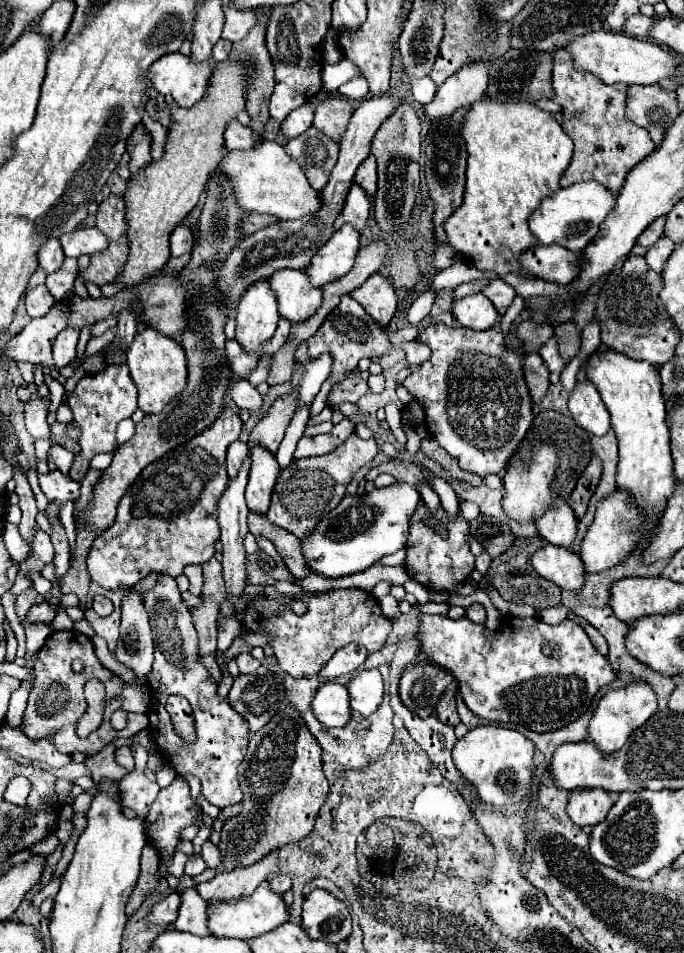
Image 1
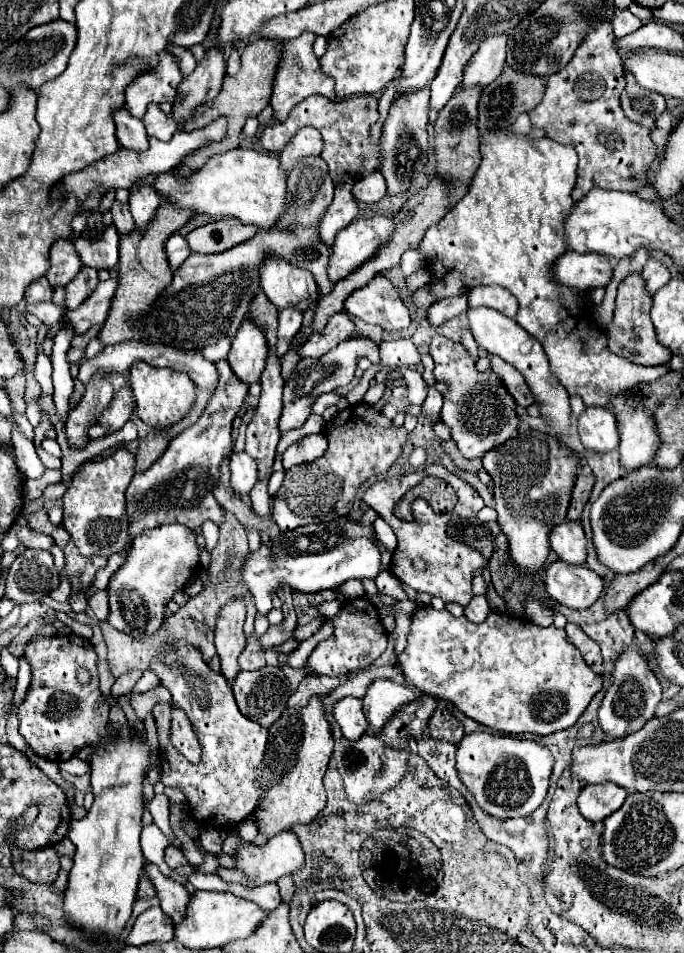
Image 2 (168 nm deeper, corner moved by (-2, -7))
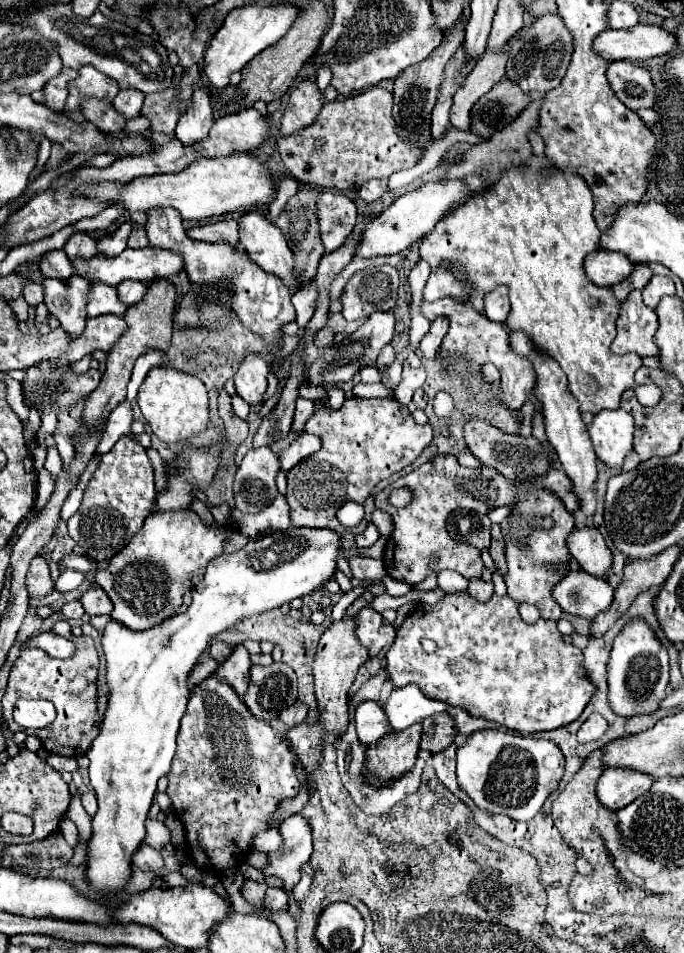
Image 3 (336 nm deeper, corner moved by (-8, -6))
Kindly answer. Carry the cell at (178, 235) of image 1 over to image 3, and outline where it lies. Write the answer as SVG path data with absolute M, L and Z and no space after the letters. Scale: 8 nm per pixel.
M144 247L144 249L126 249L122 251L122 255L114 257L114 259L100 259L100 255L96 255L94 259L90 259L90 263L72 263L74 269L82 275L88 275L90 281L98 279L106 285L118 285L124 279L136 279L136 281L150 281L154 277L174 277L178 275L184 265L182 265L182 255L170 249L160 249L160 247Z

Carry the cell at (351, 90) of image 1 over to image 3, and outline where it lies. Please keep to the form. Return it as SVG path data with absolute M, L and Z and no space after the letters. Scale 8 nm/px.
M304 77L304 81L298 81L290 91L290 99L282 115L280 133L290 135L308 127L316 119L324 101L334 101L336 97L338 91L332 85L328 85L322 95L314 77Z

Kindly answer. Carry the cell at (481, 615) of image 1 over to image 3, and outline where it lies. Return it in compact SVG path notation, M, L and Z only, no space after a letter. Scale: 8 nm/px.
M472 579L470 585L468 585L468 595L478 599L480 603L486 603L490 601L490 597L494 595L494 589L492 589L492 583L486 583L482 579Z

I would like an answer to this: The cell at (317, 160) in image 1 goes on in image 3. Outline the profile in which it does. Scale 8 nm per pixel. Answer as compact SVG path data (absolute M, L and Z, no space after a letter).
M298 187L298 193L288 199L288 203L286 203L284 211L278 215L278 219L272 219L272 223L284 233L288 247L294 253L296 277L302 283L308 283L316 275L318 261L324 255L324 245L320 239L320 225L318 225L318 207L316 207L320 191L322 191L320 187Z

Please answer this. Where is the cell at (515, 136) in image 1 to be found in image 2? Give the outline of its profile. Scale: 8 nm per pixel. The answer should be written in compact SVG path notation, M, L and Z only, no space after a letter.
M498 132L482 138L480 154L482 162L472 178L468 194L448 212L448 216L430 226L420 242L418 250L426 258L432 280L430 290L420 288L412 296L414 308L428 310L438 300L466 294L478 285L504 286L518 300L516 322L544 346L554 376L566 386L570 396L580 396L586 406L608 408L612 396L632 388L638 382L650 382L664 376L668 372L664 366L636 366L626 358L612 354L606 346L606 332L594 326L592 314L580 304L580 290L568 288L552 276L554 262L566 252L564 220L574 208L570 194L576 186L576 150L548 138L532 140L528 136Z

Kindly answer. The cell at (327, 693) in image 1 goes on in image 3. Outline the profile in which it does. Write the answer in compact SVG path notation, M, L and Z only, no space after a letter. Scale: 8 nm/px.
M362 701L356 707L354 723L356 723L358 739L364 745L372 745L378 739L382 739L382 735L390 733L390 727L386 723L386 715L384 715L380 703L376 703L376 701Z

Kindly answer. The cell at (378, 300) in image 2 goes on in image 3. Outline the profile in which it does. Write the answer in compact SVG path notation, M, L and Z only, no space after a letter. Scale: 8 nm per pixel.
M390 265L358 271L348 281L340 301L348 321L368 319L374 311L394 313L398 307L398 271Z

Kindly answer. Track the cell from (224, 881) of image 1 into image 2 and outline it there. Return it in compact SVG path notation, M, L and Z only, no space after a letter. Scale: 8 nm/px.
M284 830L264 846L242 844L236 852L236 868L242 870L252 886L276 882L280 876L294 874L304 864L304 850L292 830Z

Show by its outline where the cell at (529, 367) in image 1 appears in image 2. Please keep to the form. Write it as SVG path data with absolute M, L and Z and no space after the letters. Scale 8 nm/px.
M488 352L488 358L490 358L490 368L492 372L496 372L496 376L500 376L500 380L506 384L508 392L512 394L512 398L516 398L516 406L520 408L526 408L534 402L534 396L524 380L524 376L510 364L506 364L502 358L494 356Z

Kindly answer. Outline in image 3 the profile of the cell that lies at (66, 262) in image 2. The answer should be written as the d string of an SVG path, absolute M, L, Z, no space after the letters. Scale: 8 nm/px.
M74 233L68 241L66 241L66 245L64 245L64 251L66 251L66 255L70 257L70 259L92 259L98 251L96 251L96 247L94 247L94 243L96 243L96 239L92 239L90 235L86 235L86 233Z

